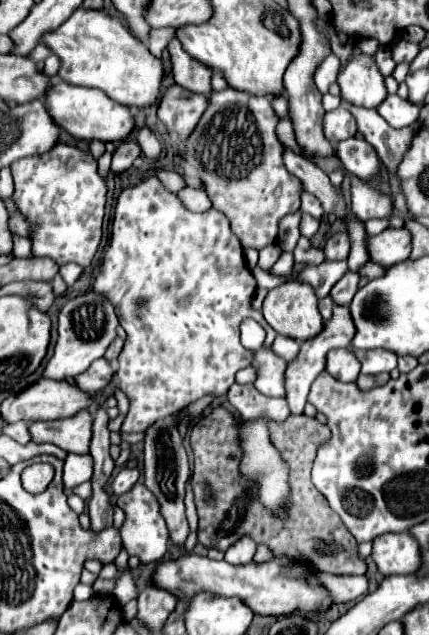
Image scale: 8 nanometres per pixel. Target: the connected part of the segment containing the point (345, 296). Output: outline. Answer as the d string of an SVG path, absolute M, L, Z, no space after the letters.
M346 271L346 273L342 275L342 279L340 279L340 281L332 287L332 291L330 291L332 301L334 301L336 305L350 305L354 293L358 291L358 281L360 281L358 273Z

